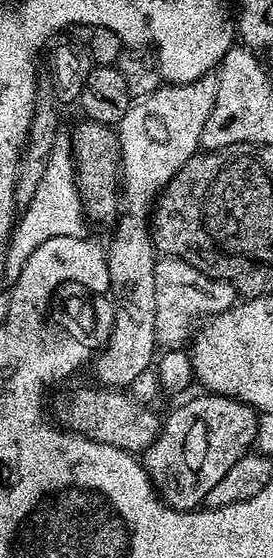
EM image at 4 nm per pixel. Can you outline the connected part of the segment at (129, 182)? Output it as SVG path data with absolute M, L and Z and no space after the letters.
M206 75L195 79L186 85L170 85L166 84L160 89L156 89L151 95L134 100L130 104L127 115L123 115L120 125L116 126L115 132L117 141L121 144L121 164L119 166L119 212L117 220L112 226L113 242L107 245L107 256L109 258L109 293L113 297L113 313L111 312L111 328L109 331L109 340L105 342L103 351L96 354L95 360L92 362L91 369L97 372L97 377L102 386L112 387L124 390L129 387L133 379L138 378L139 373L150 368L155 361L155 352L158 348L157 336L155 335L155 246L153 243L153 234L151 232L151 206L156 202L160 192L164 189L165 184L182 169L188 161L201 149L201 132L203 131L203 123L207 123L207 115L211 115L211 107L215 99L215 91L217 90L217 78L213 75Z

